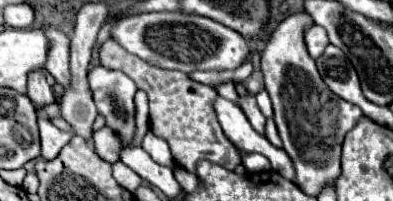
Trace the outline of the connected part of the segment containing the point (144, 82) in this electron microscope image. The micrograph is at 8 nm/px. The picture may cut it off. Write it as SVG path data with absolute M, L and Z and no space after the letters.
M106 40L100 46L100 64L112 70L122 70L128 74L140 90L144 90L150 98L150 128L156 136L164 138L170 144L172 156L182 168L188 172L196 170L198 160L216 162L228 170L234 170L240 164L240 154L236 146L222 134L222 128L216 120L216 112L212 108L216 100L216 90L212 86L190 80L186 74L178 70L162 70L150 66L138 56L128 54L114 40Z

